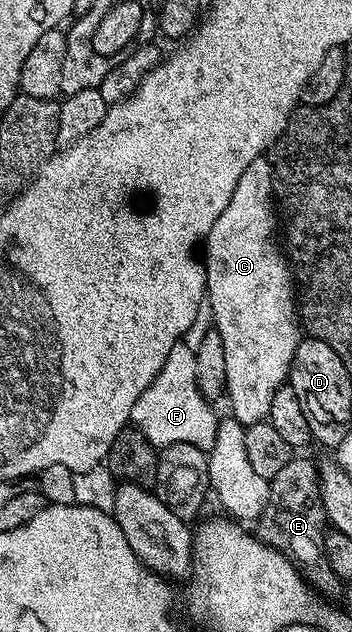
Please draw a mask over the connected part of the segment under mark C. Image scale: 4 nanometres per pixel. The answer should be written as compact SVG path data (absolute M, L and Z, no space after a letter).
M262 157L251 161L247 165L243 177L239 177L239 185L235 185L235 193L231 193L231 201L227 201L227 209L223 209L223 214L215 225L211 225L211 233L206 237L203 244L203 262L205 265L205 289L207 292L207 307L213 310L212 326L223 337L223 353L227 357L227 381L225 382L225 395L229 399L229 407L232 418L238 419L243 425L259 423L268 420L271 401L275 398L277 390L286 386L289 377L289 366L293 360L293 354L297 344L303 338L302 328L299 326L299 304L295 298L295 280L290 264L279 246L279 239L273 236L273 223L275 227L275 196L273 193L273 164L268 158Z

